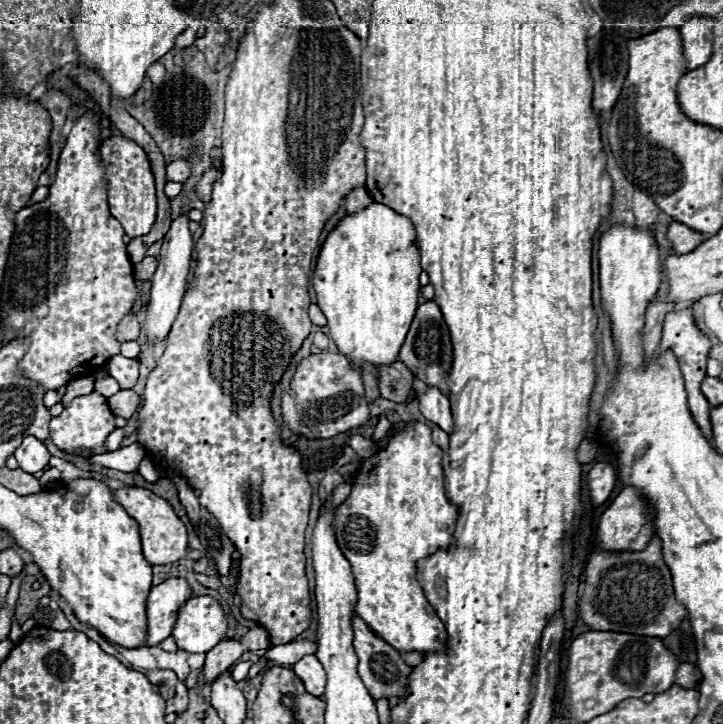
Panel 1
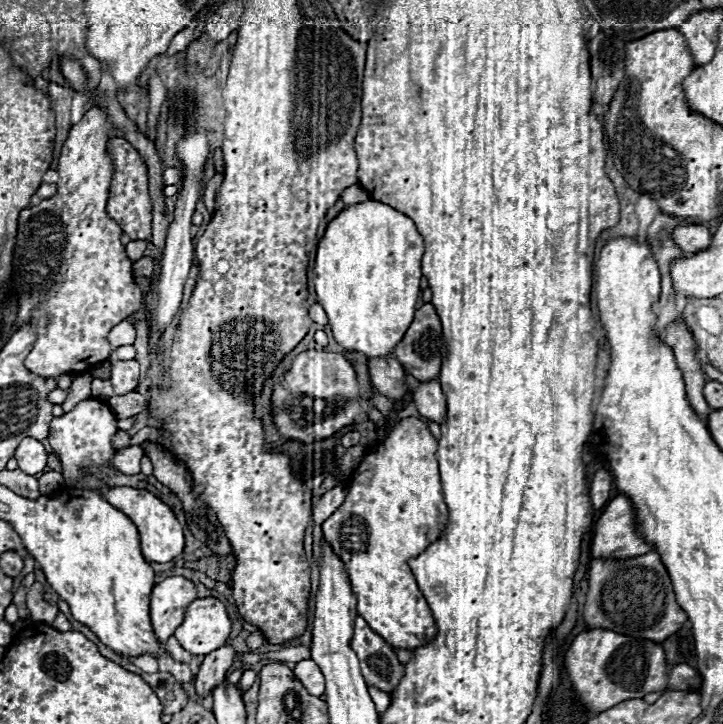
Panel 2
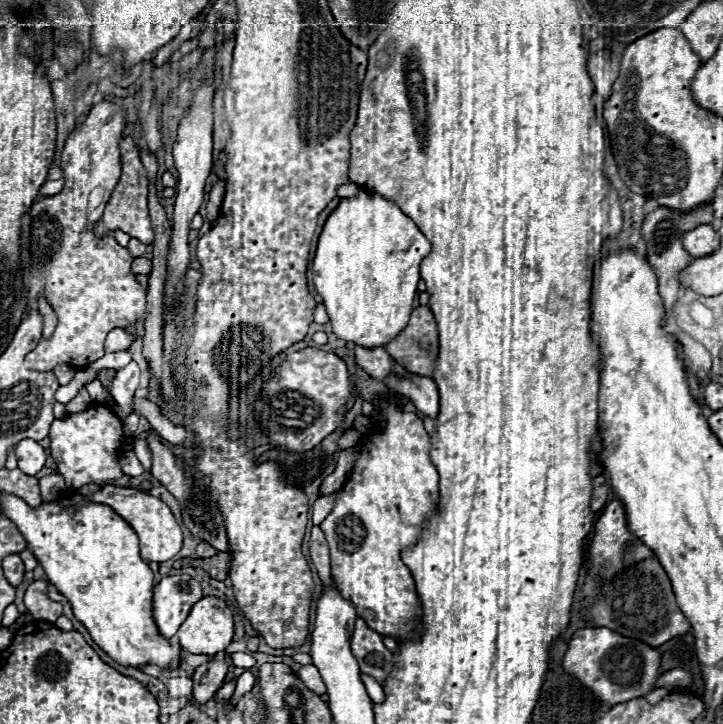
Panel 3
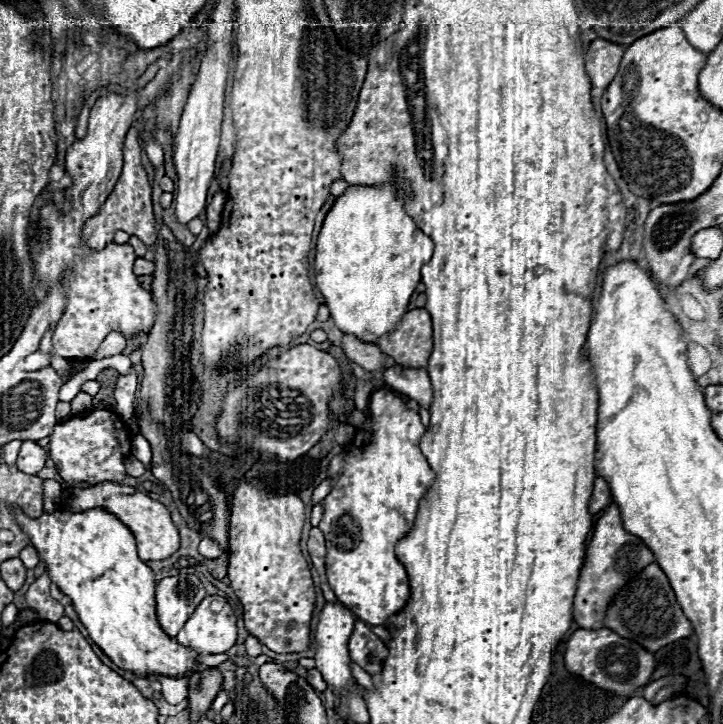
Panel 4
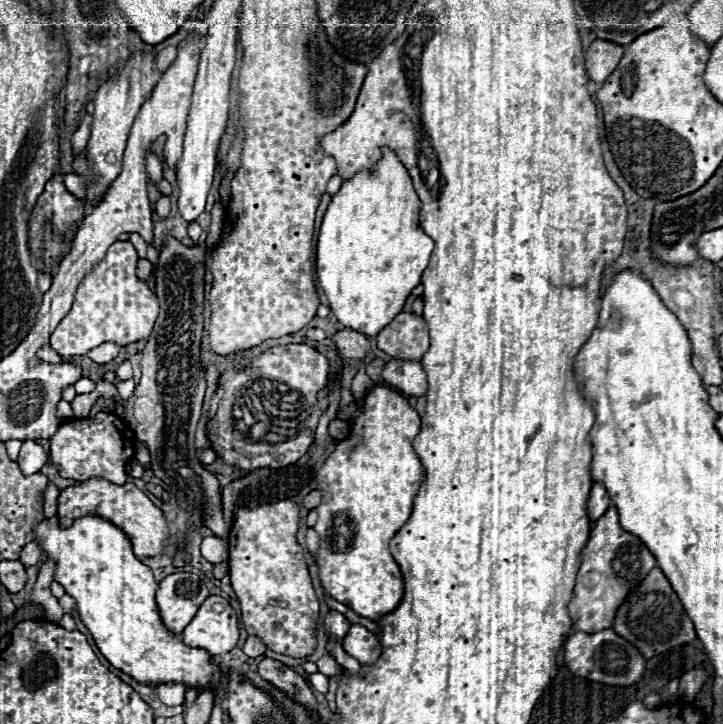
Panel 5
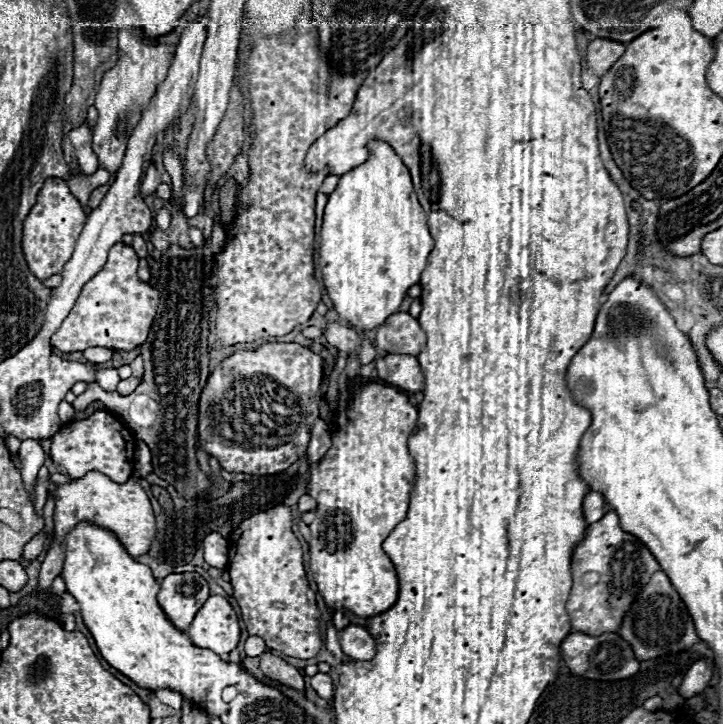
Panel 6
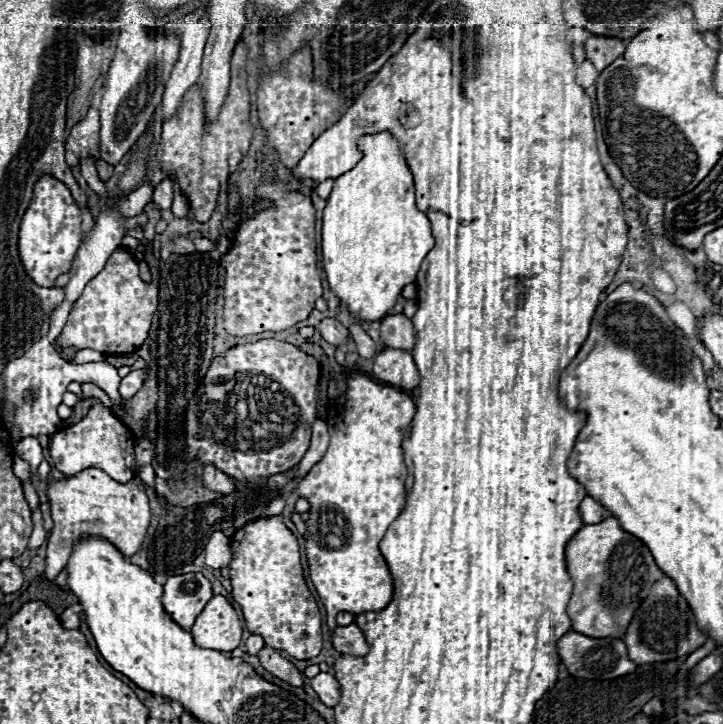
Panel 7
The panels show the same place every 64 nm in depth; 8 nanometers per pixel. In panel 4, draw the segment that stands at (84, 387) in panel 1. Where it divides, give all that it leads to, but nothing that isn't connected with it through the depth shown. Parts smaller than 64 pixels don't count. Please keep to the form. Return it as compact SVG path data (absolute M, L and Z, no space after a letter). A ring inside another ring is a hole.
M80 392L72 402L70 402L72 414L80 416L80 414L88 414L92 410L92 396L86 392Z

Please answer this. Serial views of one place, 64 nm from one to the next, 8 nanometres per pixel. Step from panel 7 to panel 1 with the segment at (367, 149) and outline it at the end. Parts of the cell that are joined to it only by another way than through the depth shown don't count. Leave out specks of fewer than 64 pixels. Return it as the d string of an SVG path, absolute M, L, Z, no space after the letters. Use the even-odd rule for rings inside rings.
M372 202L362 212L342 218L340 224L330 232L320 250L312 278L318 298L316 304L328 318L330 338L338 346L340 354L350 358L352 368L358 372L364 364L380 366L396 362L400 346L404 344L406 332L418 308L418 292L420 292L418 276L422 272L420 252L414 236L416 236L414 228L408 218L396 214L392 208L384 204Z

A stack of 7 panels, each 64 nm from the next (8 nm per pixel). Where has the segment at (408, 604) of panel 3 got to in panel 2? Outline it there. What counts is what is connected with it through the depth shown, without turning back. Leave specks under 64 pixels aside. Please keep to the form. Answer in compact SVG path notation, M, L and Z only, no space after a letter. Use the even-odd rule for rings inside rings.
M410 416L400 420L380 446L368 448L360 466L354 470L344 504L322 524L326 540L334 552L344 560L352 592L358 598L358 612L368 626L380 634L390 646L414 650L430 644L438 626L428 602L424 600L408 560L422 554L430 544L442 538L448 524L448 506L442 498L440 470L436 460L438 442L430 434L428 424Z

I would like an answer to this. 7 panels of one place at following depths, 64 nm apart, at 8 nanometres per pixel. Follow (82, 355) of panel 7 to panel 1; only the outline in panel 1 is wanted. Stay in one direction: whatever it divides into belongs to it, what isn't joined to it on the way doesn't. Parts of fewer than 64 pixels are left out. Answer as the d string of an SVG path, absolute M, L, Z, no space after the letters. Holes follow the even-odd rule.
M128 312L120 324L118 324L118 340L126 342L126 340L136 340L140 334L140 324L138 324L138 316L134 312Z

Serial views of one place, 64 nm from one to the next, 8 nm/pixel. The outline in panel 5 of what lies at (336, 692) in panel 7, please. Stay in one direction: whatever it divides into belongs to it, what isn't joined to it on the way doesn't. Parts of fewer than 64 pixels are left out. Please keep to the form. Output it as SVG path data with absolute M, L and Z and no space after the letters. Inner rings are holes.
M320 672L308 674L308 682L312 684L314 690L318 690L318 692L322 692L322 694L328 692L328 678L326 678L324 674L320 674Z

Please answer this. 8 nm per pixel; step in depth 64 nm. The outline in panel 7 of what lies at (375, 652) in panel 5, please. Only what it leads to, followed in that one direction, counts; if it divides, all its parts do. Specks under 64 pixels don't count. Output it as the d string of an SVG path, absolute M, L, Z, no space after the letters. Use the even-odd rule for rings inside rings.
M352 622L348 626L338 626L332 634L332 644L342 654L352 654L364 658L370 652L370 644L366 642L364 632Z

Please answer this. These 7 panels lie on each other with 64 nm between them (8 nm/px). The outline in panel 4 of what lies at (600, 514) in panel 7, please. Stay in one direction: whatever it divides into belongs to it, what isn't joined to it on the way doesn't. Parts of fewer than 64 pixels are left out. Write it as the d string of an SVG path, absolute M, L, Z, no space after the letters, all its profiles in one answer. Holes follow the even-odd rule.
M596 478L594 492L592 492L592 498L590 498L590 512L598 514L602 508L608 506L608 500L610 500L608 484L604 482L604 478Z

